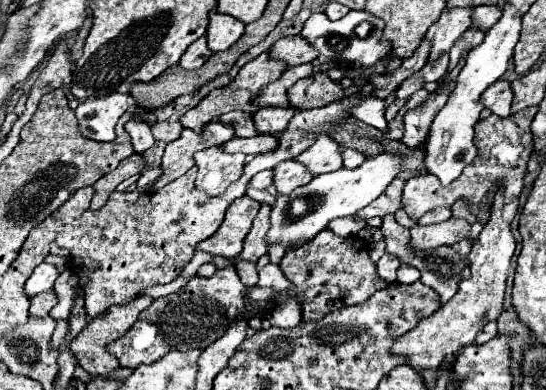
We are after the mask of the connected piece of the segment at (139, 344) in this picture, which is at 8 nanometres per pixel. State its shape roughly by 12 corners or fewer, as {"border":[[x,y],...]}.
{"border":[[236,269],[158,297],[106,349],[122,367],[208,347],[238,317],[272,309]]}

